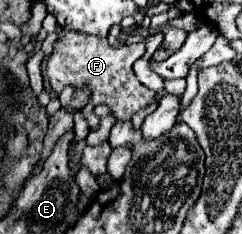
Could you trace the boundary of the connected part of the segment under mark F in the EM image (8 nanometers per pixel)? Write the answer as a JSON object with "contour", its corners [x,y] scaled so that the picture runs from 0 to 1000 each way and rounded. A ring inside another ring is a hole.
{"contour":[[[240,120],[231,137],[240,137],[240,171],[223,188],[223,222],[190,282],[215,393],[240,410],[273,368],[380,385],[364,444],[331,470],[372,556],[397,556],[413,530],[413,504],[388,487],[397,444],[438,444],[463,470],[479,521],[537,521],[554,487],[570,487],[579,470],[595,470],[636,436],[645,393],[587,368],[545,299],[554,256],[570,256],[603,222],[599,171],[479,214],[446,188],[442,167],[364,154],[347,137],[281,137],[281,120]]]}

